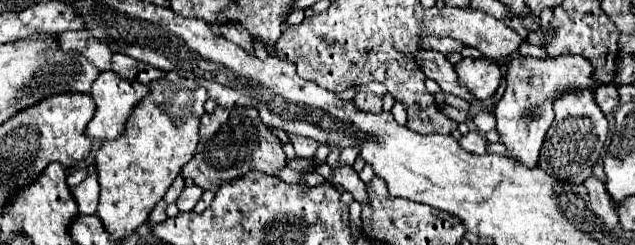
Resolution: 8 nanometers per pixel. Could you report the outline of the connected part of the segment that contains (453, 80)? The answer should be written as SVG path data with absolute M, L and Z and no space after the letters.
M432 50L416 52L416 64L420 64L420 68L426 74L426 78L436 80L444 92L450 92L454 96L460 96L460 98L468 100L470 104L476 102L476 98L468 92L468 88L464 88L458 82L456 72L454 72L454 66L446 60L444 54L432 52Z

